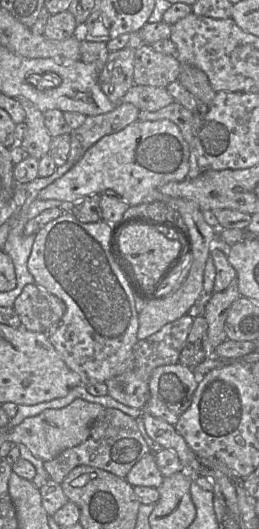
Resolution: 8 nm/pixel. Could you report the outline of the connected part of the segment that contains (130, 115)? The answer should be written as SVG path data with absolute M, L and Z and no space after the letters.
M120 102L108 113L86 116L83 124L69 134L70 152L66 162L70 168L102 137L117 133L137 121L139 111L131 103Z

